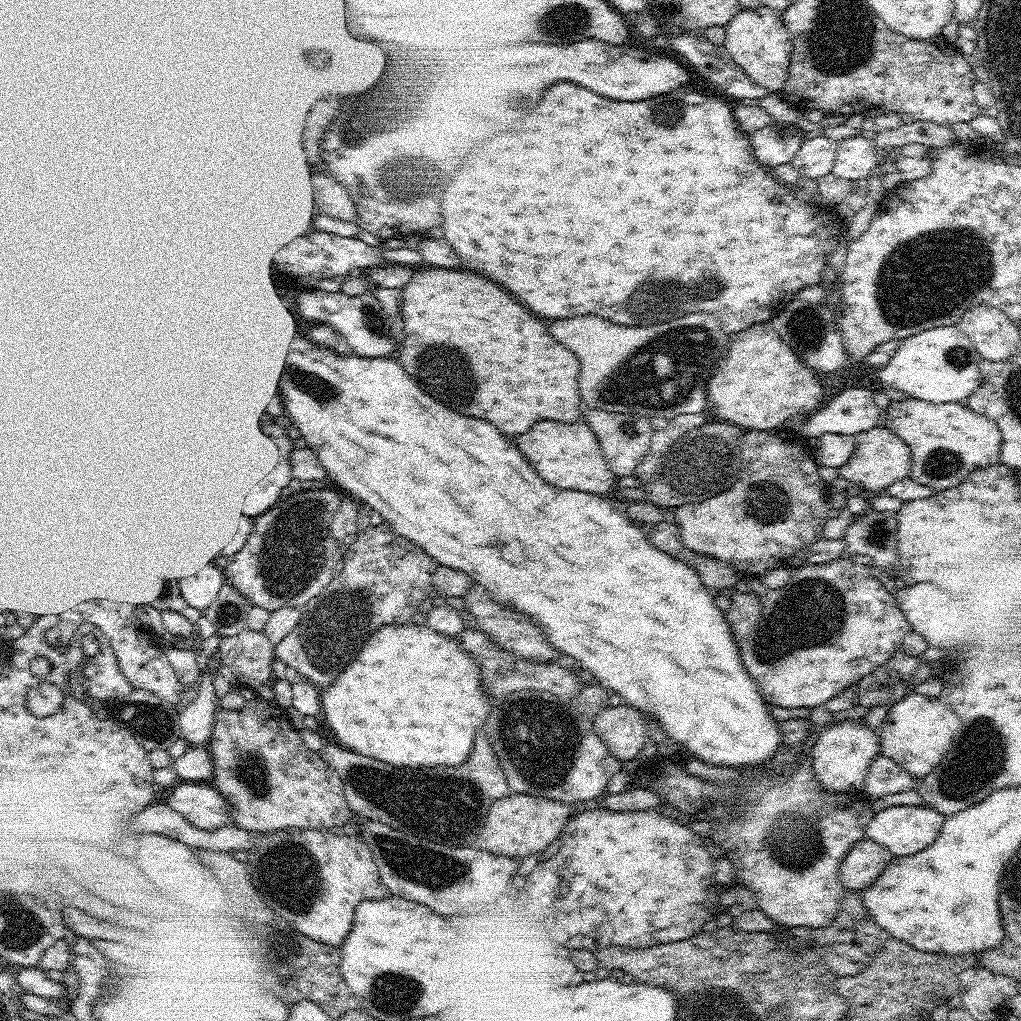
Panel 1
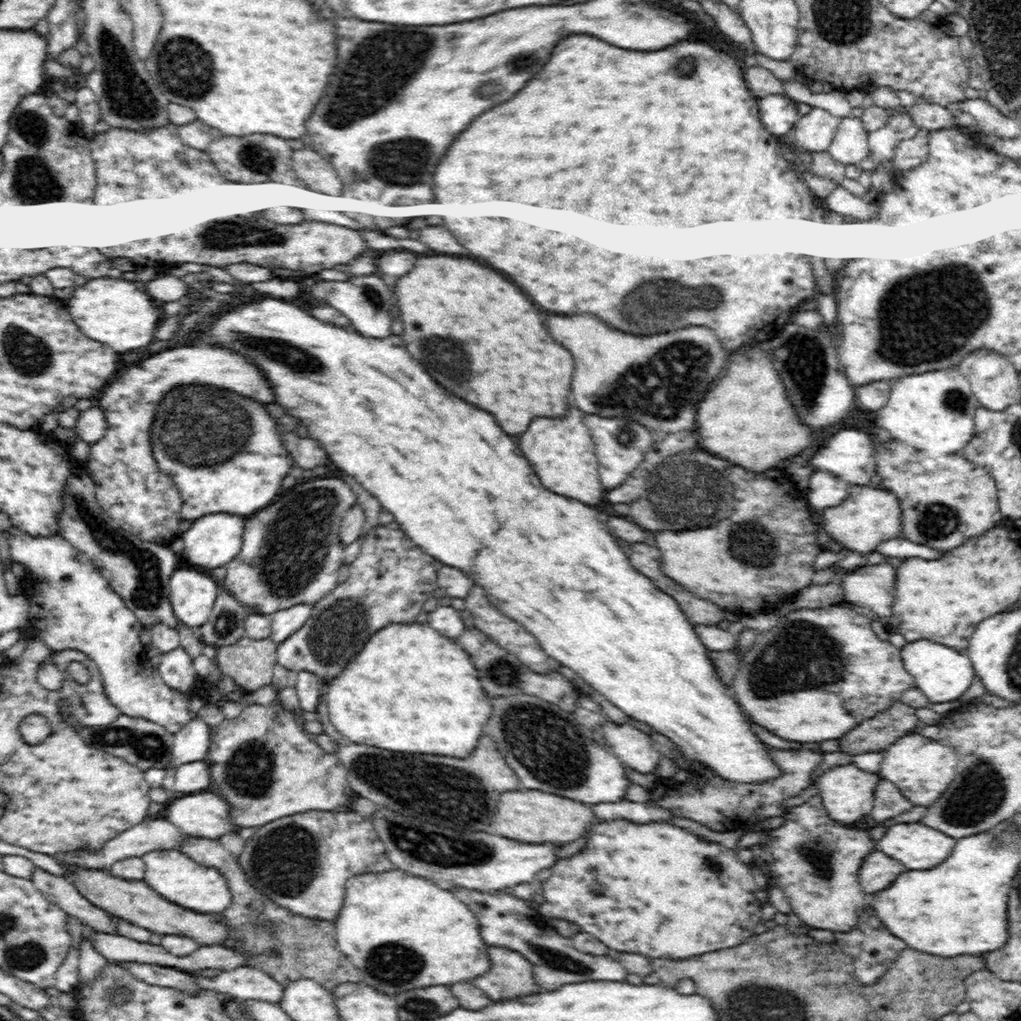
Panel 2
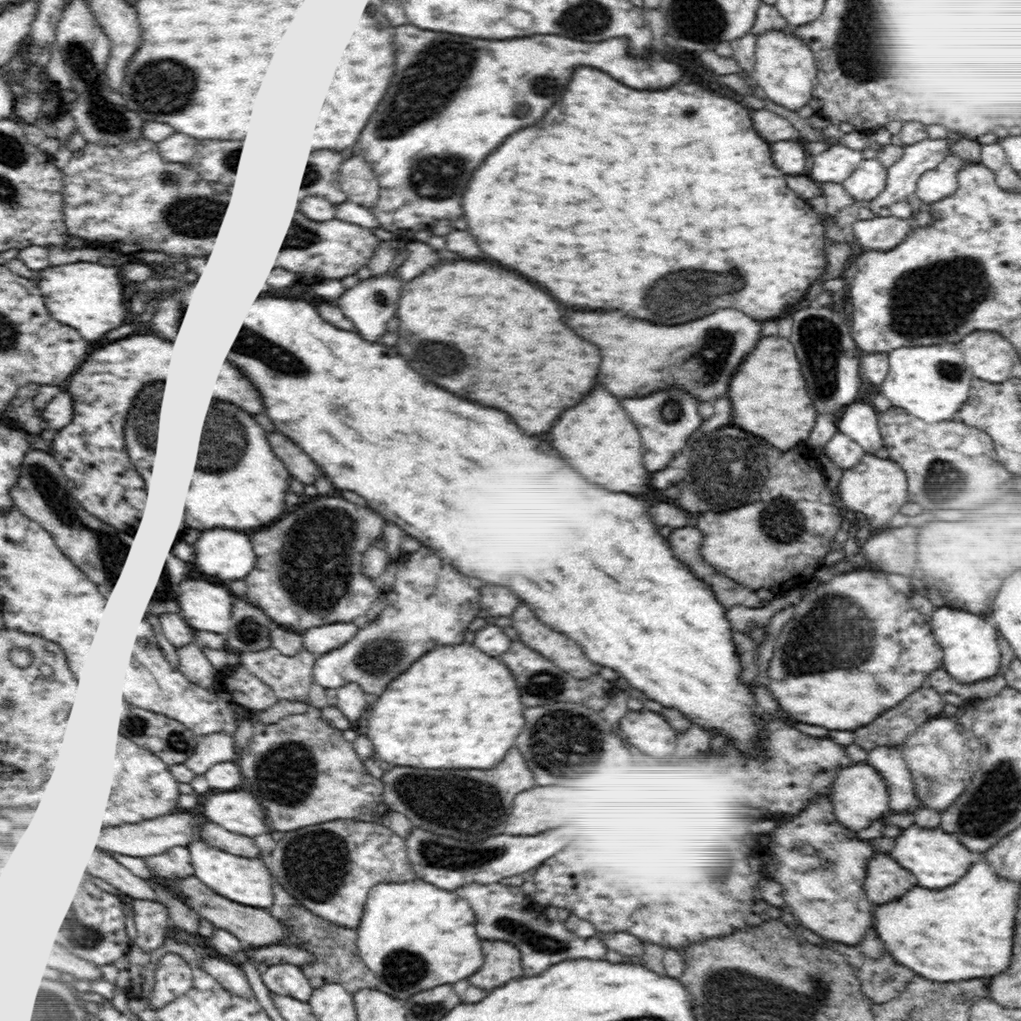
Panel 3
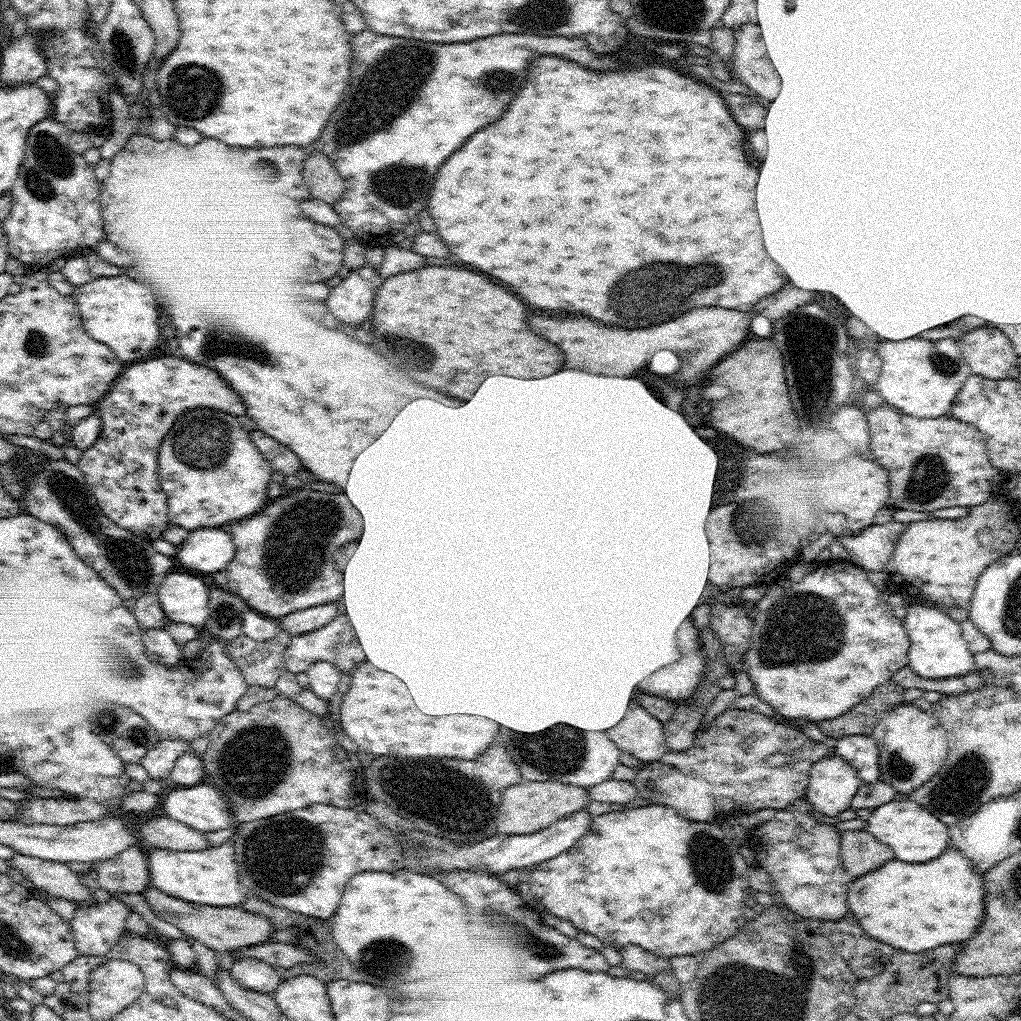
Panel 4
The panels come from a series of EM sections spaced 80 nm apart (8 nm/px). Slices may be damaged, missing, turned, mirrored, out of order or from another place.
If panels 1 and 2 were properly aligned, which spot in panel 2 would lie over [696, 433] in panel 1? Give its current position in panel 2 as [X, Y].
[684, 456]

